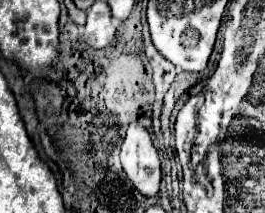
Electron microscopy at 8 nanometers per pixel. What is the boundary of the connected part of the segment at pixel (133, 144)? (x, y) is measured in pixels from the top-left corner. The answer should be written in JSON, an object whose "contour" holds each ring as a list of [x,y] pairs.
{"contour":[[[130,123],[122,141],[120,161],[130,185],[144,197],[154,197],[160,189],[160,159],[150,133],[140,123]]]}

